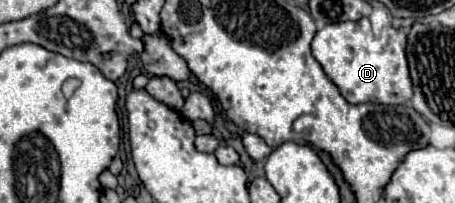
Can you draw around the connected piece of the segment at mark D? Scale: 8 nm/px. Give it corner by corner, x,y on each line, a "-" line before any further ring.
370,20
328,24
316,32
312,40
312,54
322,64
328,78
340,88
350,104
404,104
412,98
412,82
406,64
406,36
394,26
386,26
380,34
372,32

